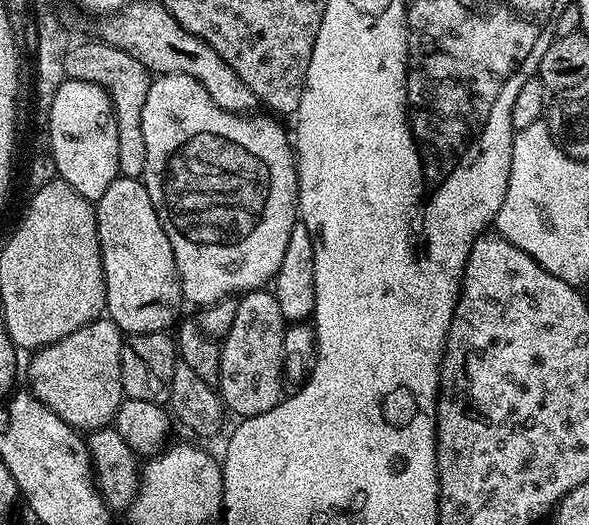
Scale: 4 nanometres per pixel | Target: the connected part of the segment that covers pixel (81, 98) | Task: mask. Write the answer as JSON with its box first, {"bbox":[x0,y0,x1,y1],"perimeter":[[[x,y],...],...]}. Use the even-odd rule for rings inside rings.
{"bbox":[47,79,119,203],"perimeter":[[[66,79],[55,91],[47,124],[56,176],[96,203],[119,175],[119,135],[109,93],[95,83]]]}

